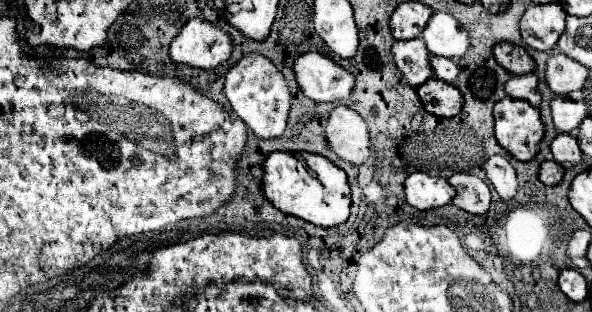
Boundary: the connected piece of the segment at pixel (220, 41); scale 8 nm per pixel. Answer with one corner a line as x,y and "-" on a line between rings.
193,18
181,28
171,42
171,58
179,64
213,70
227,62
233,52
233,40
227,32
209,24
207,20

